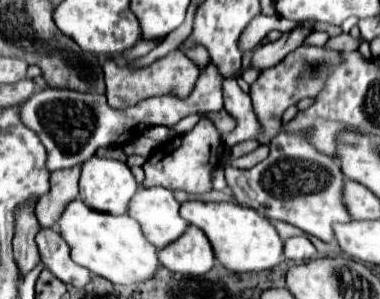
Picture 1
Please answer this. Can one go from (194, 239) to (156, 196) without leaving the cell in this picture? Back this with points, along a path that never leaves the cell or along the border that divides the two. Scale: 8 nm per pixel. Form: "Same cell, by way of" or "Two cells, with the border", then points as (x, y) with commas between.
Two cells, with the border (159, 250), (168, 247), (170, 243), (174, 243), (176, 239), (182, 237), (186, 232), (187, 226), (191, 224)

